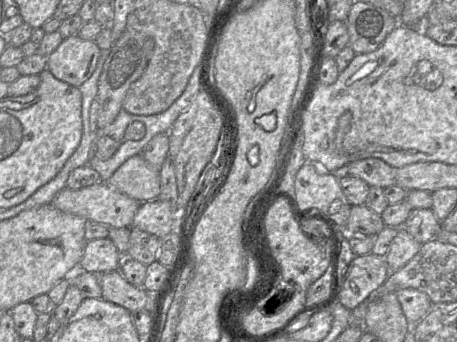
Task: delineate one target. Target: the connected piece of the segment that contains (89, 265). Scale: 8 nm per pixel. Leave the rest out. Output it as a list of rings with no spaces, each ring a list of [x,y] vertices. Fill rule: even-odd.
[[[100,238],[87,241],[80,266],[87,272],[101,274],[120,270],[124,260],[111,239]]]

